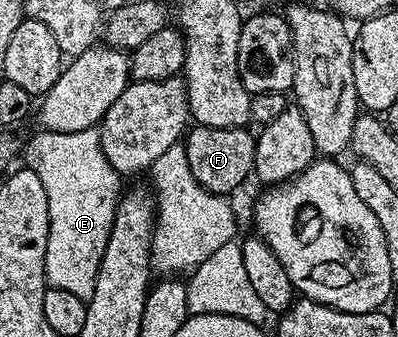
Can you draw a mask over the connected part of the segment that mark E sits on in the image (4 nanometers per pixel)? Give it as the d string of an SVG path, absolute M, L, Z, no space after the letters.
M94 127L75 133L40 131L25 150L26 165L34 170L45 186L50 210L50 238L46 248L46 274L48 287L67 290L82 300L90 300L96 289L100 265L115 224L118 201L122 195L122 177L105 162L100 150L99 131Z

